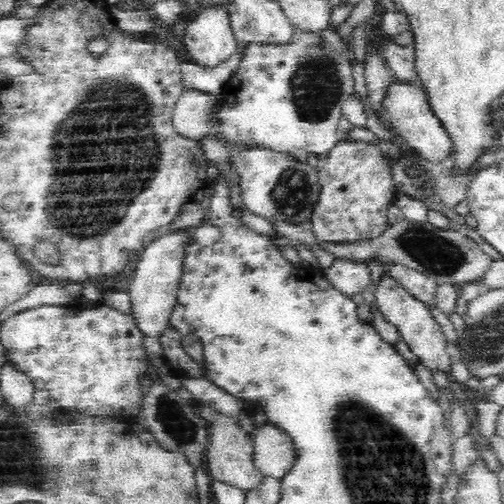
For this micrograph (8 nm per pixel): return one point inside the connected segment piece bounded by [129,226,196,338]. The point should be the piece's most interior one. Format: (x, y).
(154, 290)

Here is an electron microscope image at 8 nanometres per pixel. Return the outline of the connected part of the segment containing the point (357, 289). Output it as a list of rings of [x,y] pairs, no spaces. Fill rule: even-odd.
[[[336,259],[332,268],[322,272],[336,290],[356,300],[371,284],[370,268],[360,261]]]

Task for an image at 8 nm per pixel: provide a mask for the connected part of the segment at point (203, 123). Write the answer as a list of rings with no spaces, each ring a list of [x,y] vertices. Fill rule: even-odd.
[[[185,90],[173,108],[172,121],[176,133],[189,140],[200,141],[210,132],[220,132],[220,118],[212,117],[216,97],[199,90]]]

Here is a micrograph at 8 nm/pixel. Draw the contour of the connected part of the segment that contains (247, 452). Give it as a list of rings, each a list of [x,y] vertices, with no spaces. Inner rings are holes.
[[[195,404],[195,407],[201,417],[207,420],[211,434],[210,444],[207,445],[204,452],[204,455],[208,456],[205,462],[208,462],[207,472],[211,479],[233,485],[234,488],[241,488],[245,494],[262,486],[265,477],[256,469],[254,463],[253,435],[240,428],[238,420],[218,412],[217,409],[213,409],[209,405]]]

